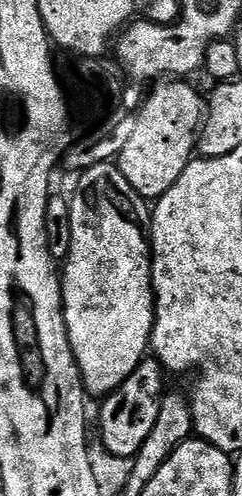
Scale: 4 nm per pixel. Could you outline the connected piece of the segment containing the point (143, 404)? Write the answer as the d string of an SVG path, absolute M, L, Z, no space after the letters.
M145 356L144 361L126 383L118 386L113 393L103 398L100 409L100 441L104 449L112 457L135 458L136 453L150 439L150 431L154 431L154 422L158 420L160 402L166 392L164 386L166 370L155 356Z

